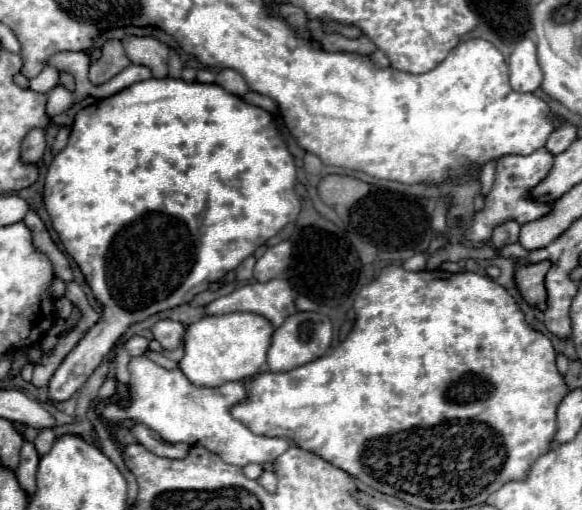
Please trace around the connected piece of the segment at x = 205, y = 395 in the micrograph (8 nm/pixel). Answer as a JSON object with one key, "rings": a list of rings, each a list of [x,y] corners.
{"rings":[[[144,355],[130,359],[130,383],[128,383],[130,407],[121,409],[114,402],[107,403],[101,416],[112,422],[134,419],[156,431],[170,443],[202,445],[212,453],[218,453],[222,461],[244,467],[248,463],[272,463],[282,455],[290,443],[280,437],[260,437],[230,415],[230,407],[246,399],[246,389],[240,381],[230,381],[220,387],[196,387],[180,369],[164,369]]]}

